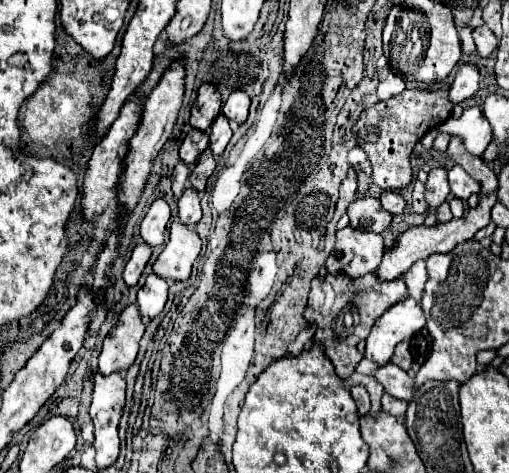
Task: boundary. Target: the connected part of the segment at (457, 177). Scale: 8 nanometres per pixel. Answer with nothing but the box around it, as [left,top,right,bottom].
[449,166,479,200]

